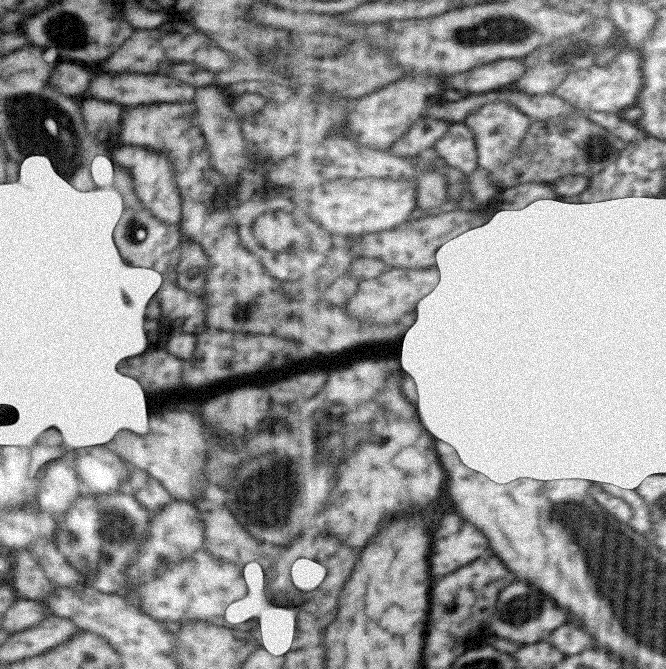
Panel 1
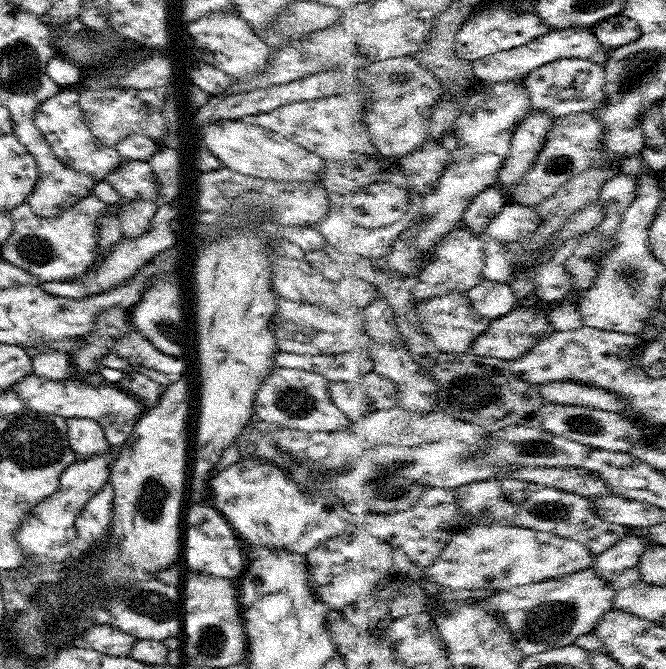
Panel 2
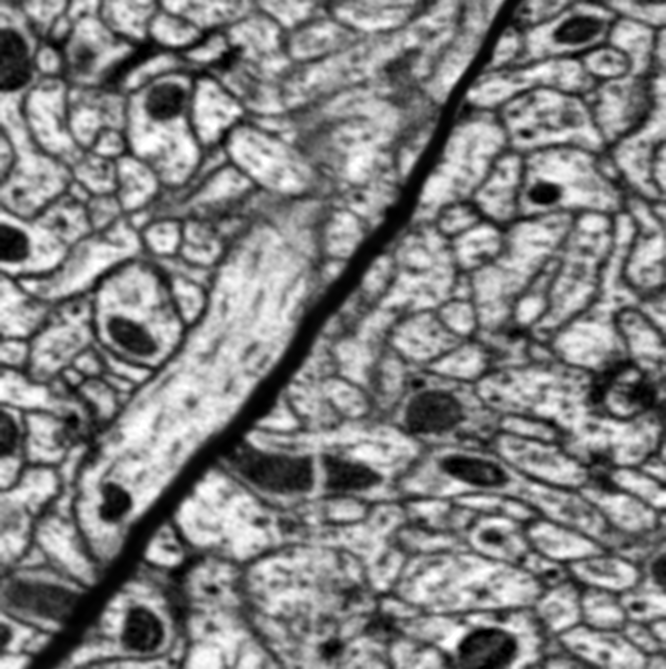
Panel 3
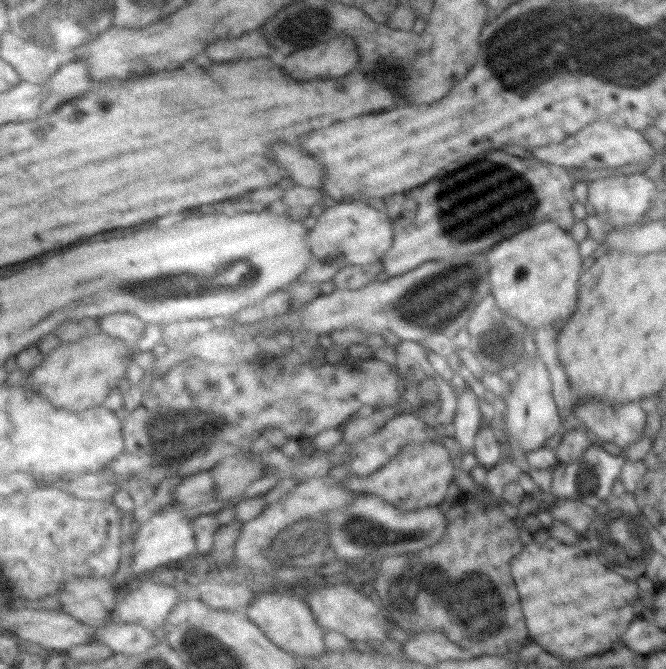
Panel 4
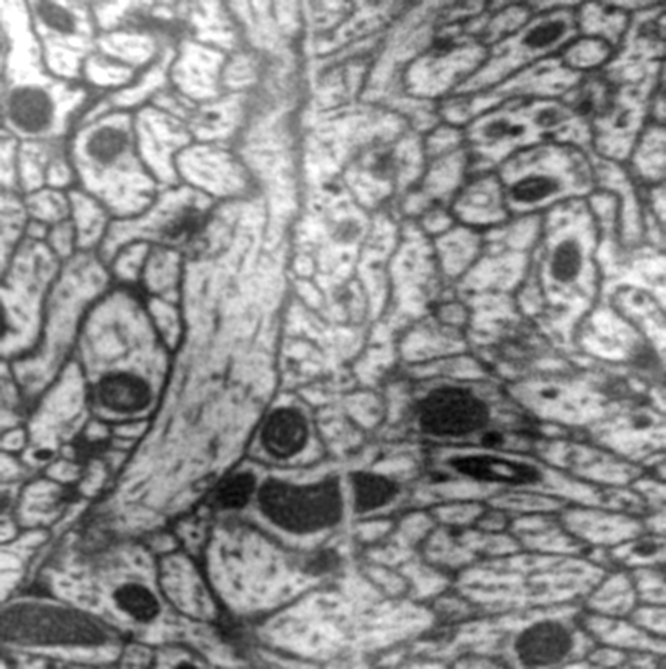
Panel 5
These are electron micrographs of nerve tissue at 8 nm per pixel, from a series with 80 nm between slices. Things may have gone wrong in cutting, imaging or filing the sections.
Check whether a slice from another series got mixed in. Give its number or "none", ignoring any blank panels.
4

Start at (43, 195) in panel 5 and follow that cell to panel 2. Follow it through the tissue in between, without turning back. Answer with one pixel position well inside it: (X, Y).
(134, 180)

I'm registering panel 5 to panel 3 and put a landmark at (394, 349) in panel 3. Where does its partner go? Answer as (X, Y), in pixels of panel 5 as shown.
(399, 356)

